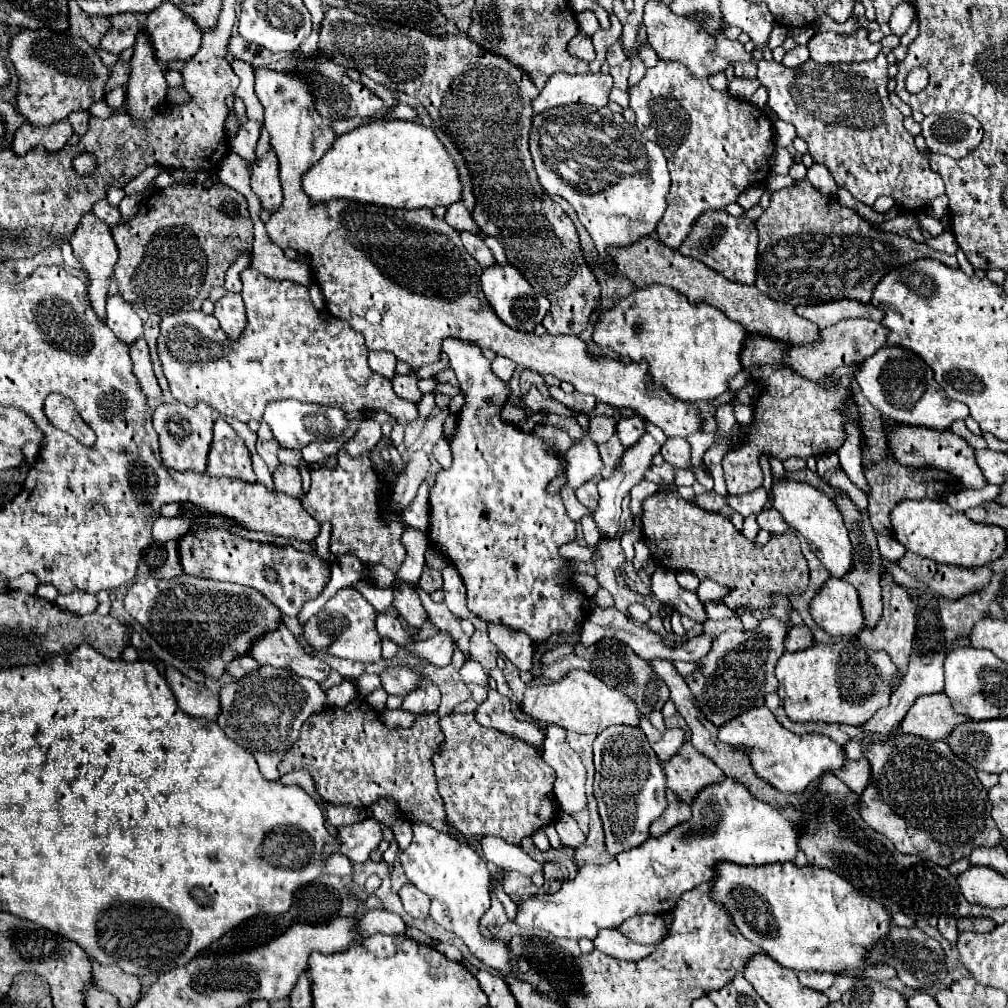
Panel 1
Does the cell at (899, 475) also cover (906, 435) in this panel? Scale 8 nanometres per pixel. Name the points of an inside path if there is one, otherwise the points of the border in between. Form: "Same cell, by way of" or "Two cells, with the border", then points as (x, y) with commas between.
Two cells, with the border (889, 454), (892, 454), (899, 464), (902, 464), (903, 466), (909, 468), (936, 468), (943, 474), (953, 475), (954, 479), (960, 480), (961, 486)

